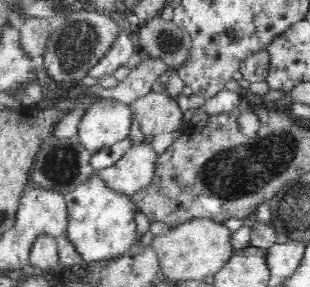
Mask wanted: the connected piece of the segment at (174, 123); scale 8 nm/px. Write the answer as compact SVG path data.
M151 91L138 98L130 107L140 125L140 134L145 136L143 144L152 145L149 140L154 140L154 136L179 131L183 112L177 100L164 93Z

